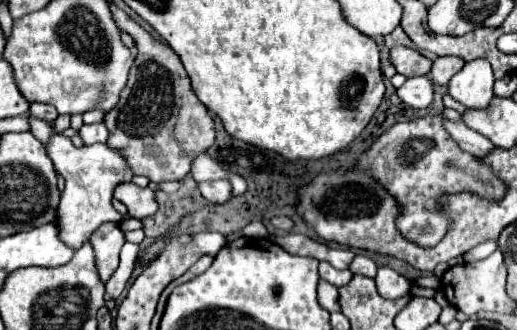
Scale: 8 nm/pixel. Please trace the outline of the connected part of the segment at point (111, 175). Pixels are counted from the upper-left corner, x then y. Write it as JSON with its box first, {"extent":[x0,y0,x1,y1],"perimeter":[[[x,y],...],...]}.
{"extent":[46,133,132,249],"perimeter":[[[54,133],[46,151],[56,167],[56,171],[66,179],[66,189],[60,199],[58,207],[58,223],[60,223],[60,237],[66,245],[78,249],[82,243],[102,225],[108,221],[118,221],[122,215],[112,207],[112,193],[114,187],[126,181],[132,181],[130,165],[126,163],[122,151],[112,149],[108,145],[82,145],[74,147],[72,141],[64,135]]]}

